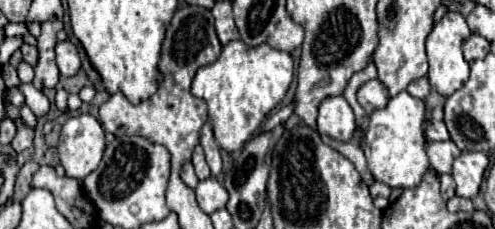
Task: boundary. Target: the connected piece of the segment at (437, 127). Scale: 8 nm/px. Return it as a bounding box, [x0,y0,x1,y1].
[427,122,449,142]

